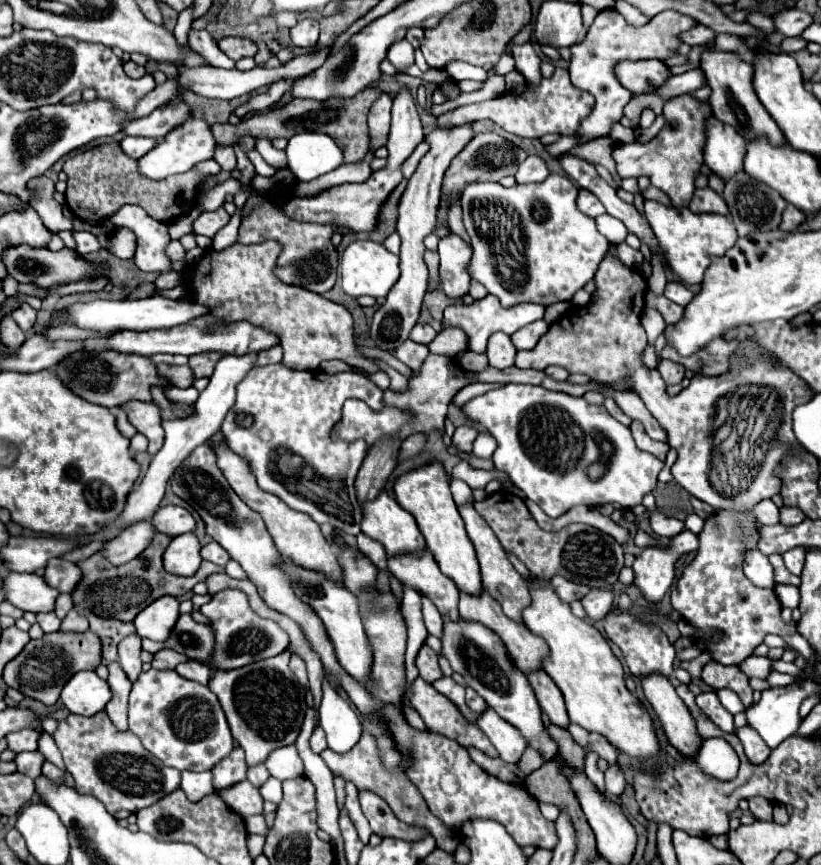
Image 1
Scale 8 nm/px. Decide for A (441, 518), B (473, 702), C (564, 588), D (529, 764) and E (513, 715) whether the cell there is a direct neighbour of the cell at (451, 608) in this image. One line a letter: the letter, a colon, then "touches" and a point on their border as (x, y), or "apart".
A: touches (442, 572)
B: apart
C: apart
D: apart
E: touches (450, 619)

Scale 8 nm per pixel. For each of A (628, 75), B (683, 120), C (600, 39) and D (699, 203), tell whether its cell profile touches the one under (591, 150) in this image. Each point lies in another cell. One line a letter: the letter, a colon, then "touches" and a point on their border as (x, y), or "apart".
A: apart
B: touches (614, 159)
C: touches (598, 137)
D: apart

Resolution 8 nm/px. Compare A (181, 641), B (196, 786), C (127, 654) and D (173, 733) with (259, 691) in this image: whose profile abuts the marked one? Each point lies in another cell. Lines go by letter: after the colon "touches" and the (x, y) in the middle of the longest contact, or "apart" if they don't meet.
A: apart
B: apart
C: apart
D: touches (223, 712)

